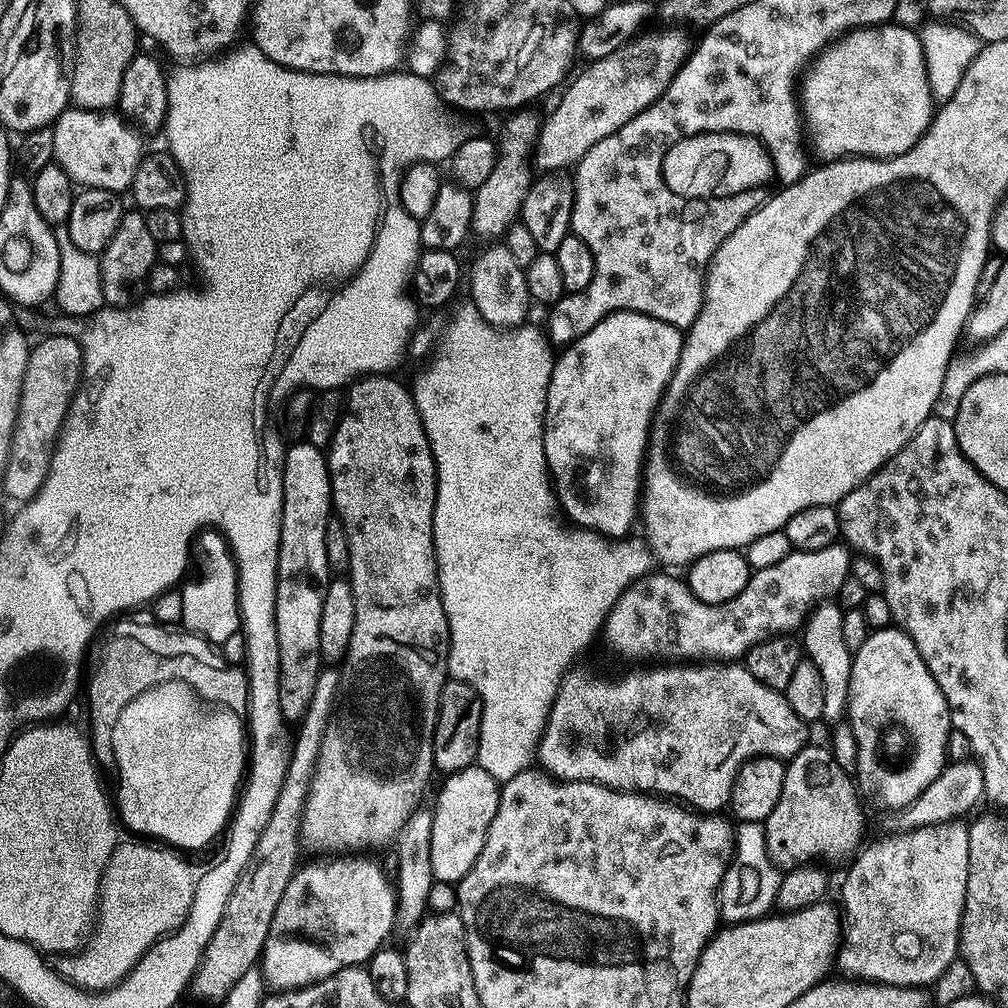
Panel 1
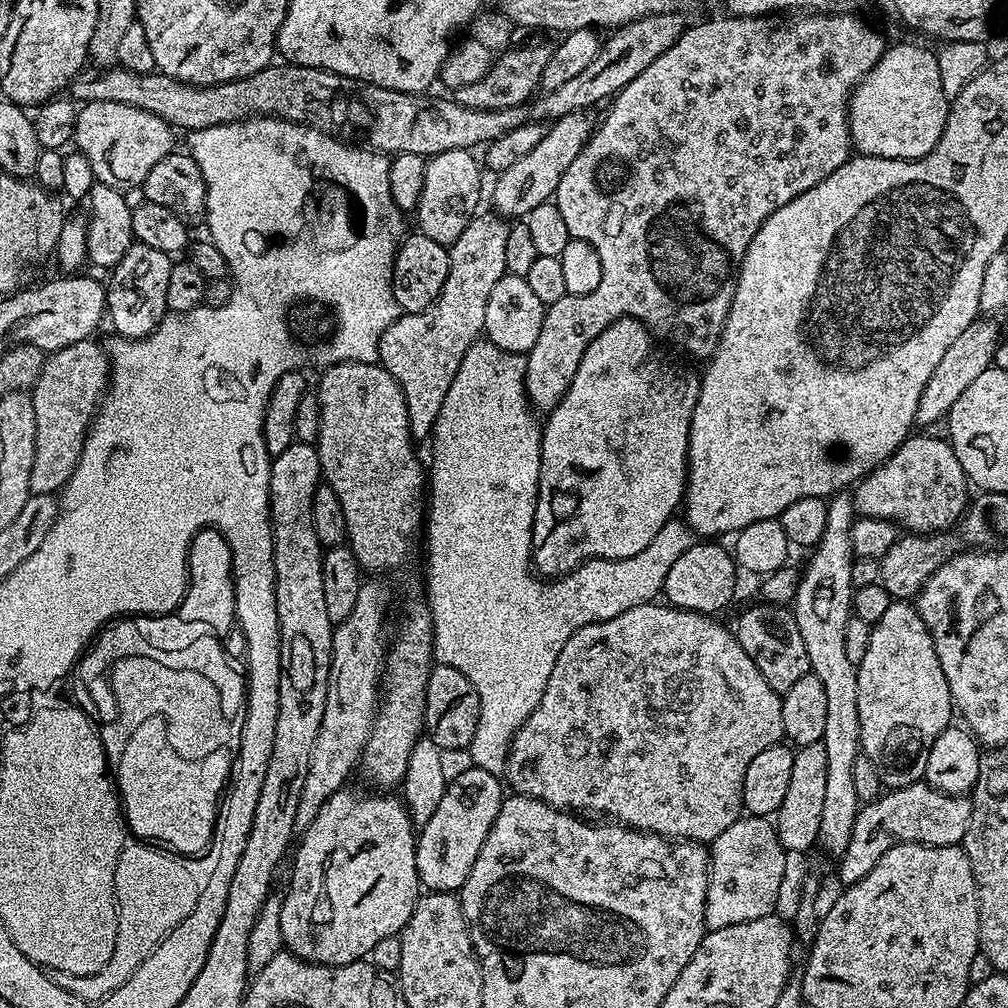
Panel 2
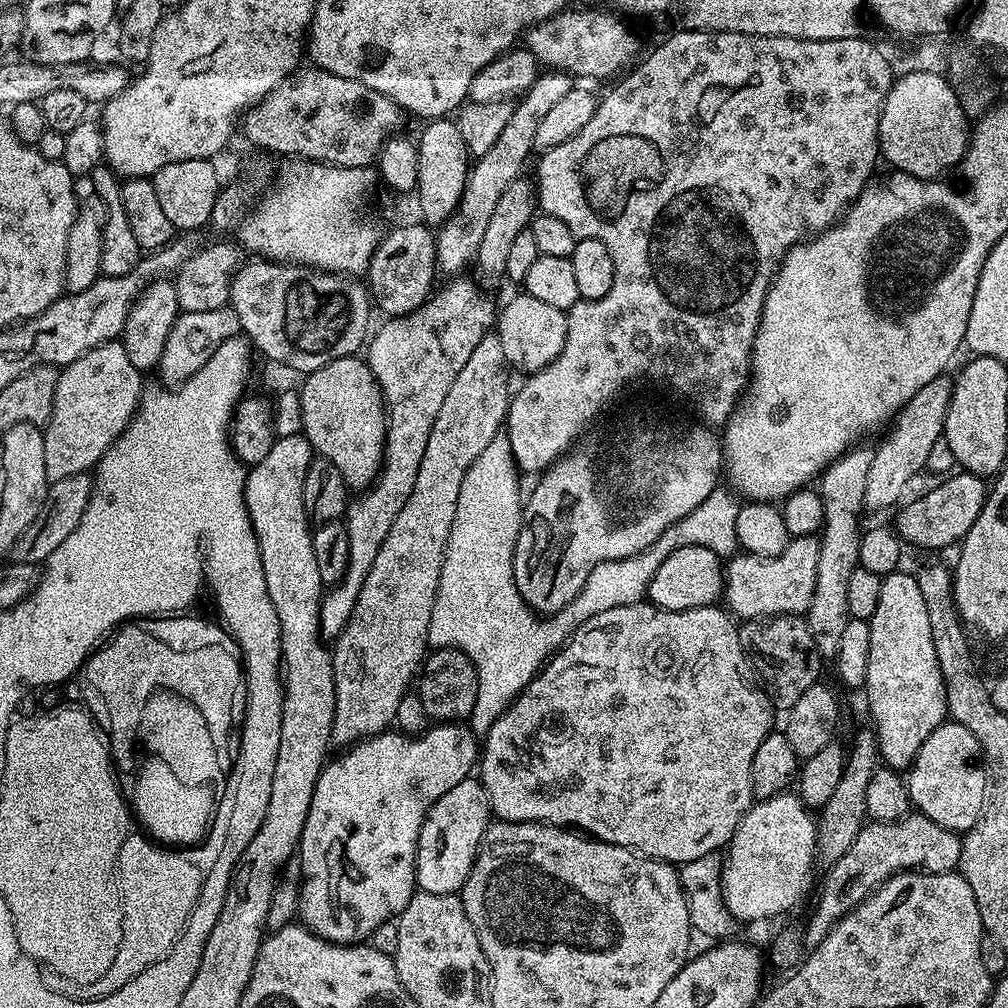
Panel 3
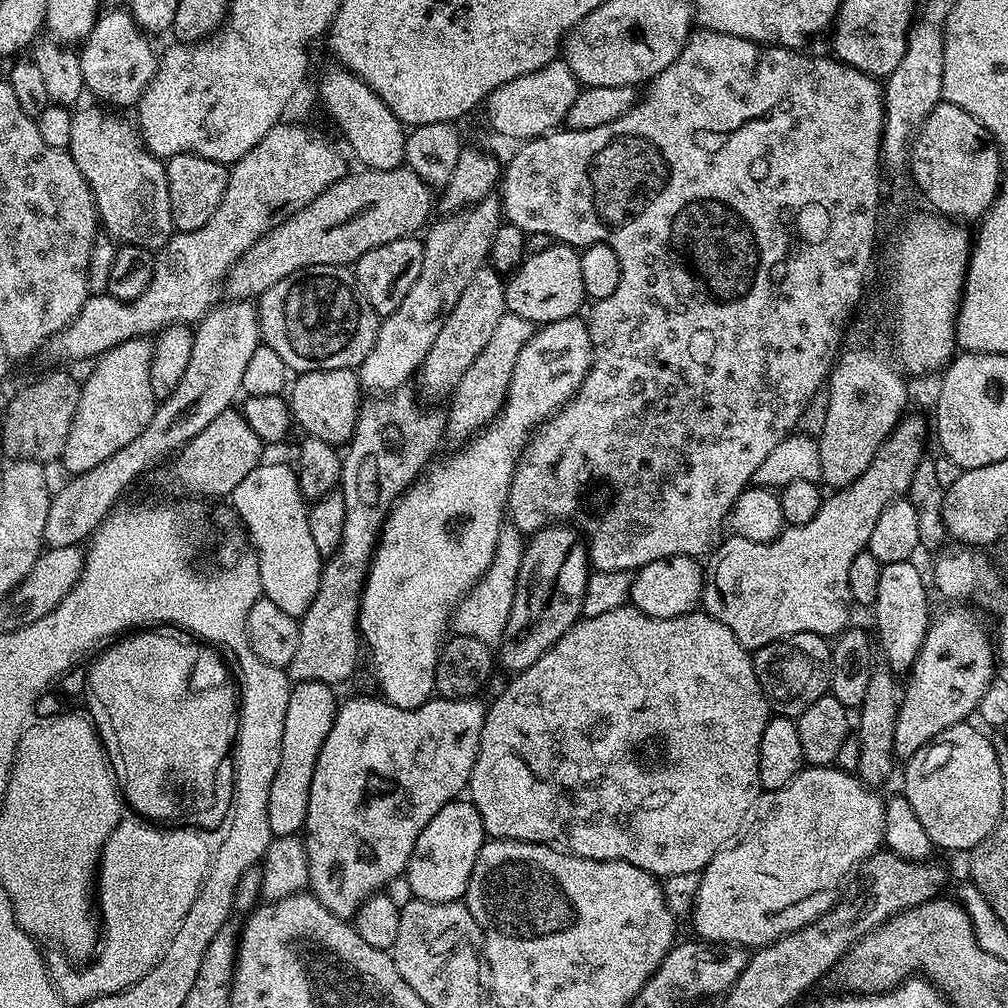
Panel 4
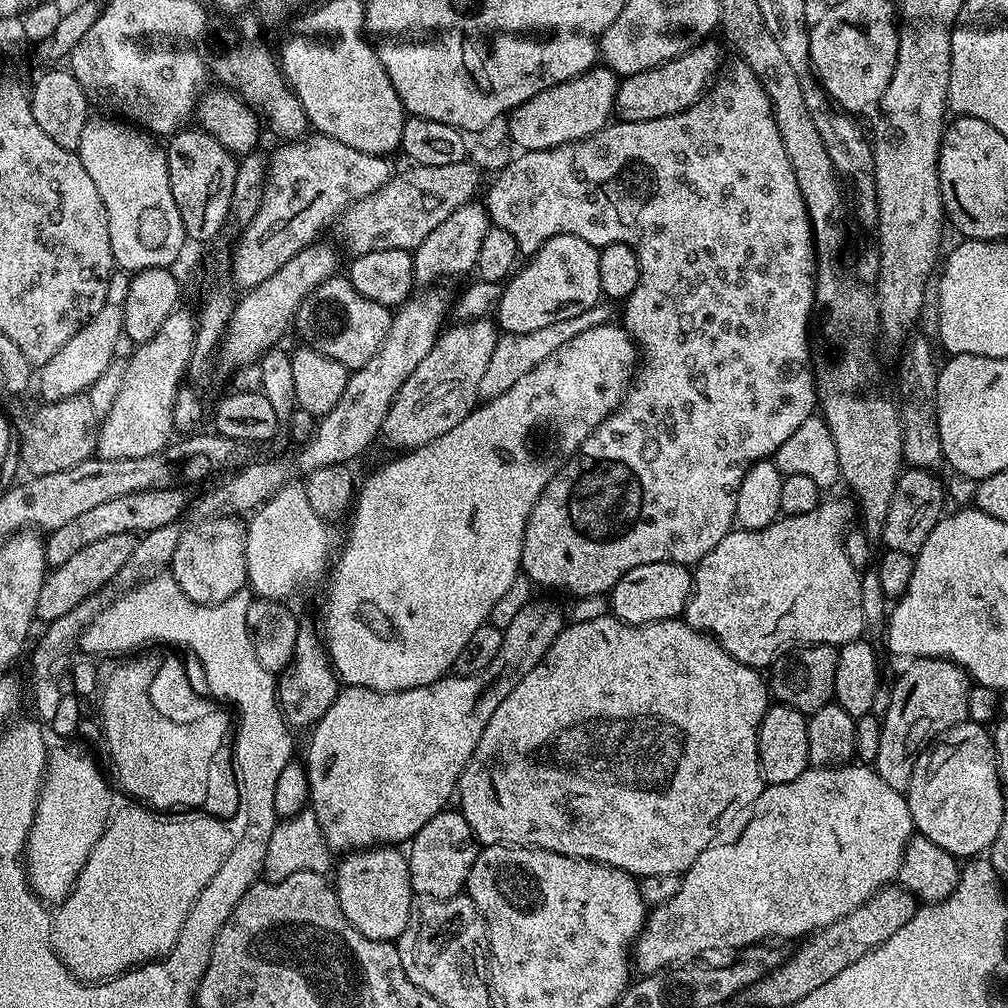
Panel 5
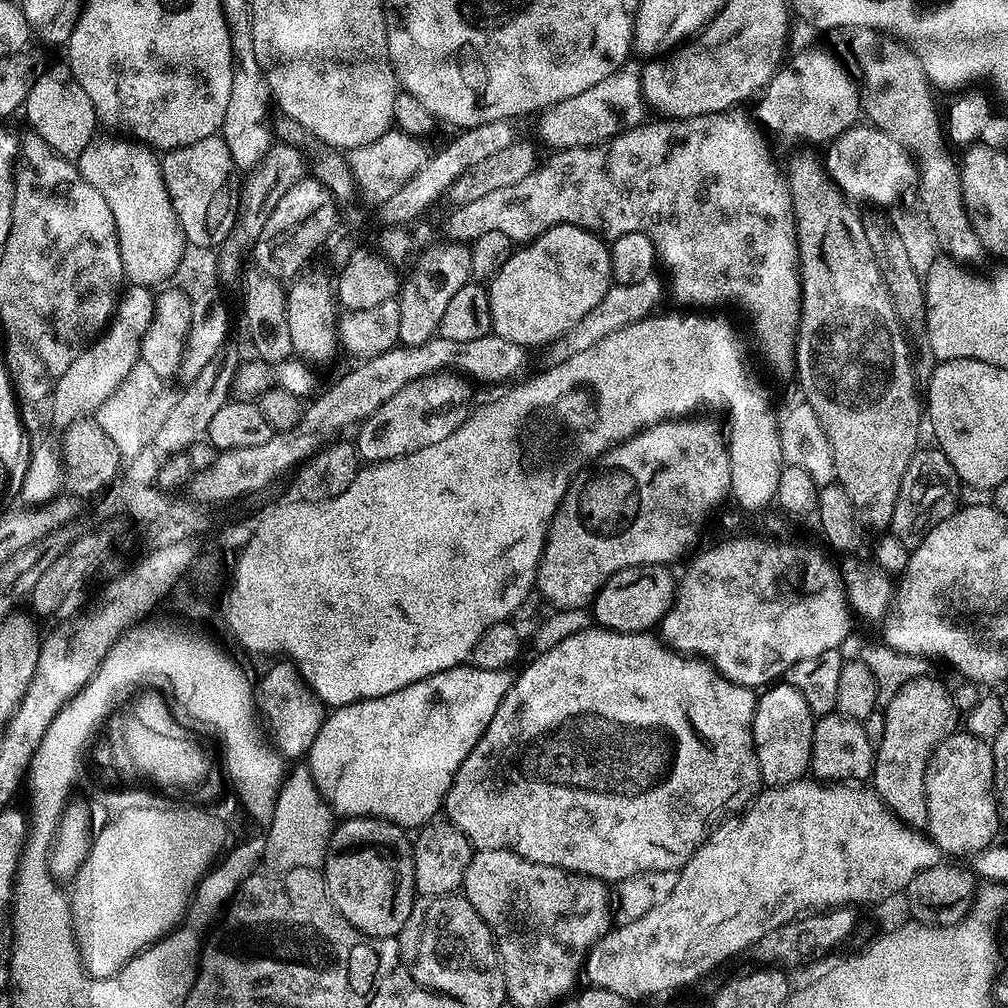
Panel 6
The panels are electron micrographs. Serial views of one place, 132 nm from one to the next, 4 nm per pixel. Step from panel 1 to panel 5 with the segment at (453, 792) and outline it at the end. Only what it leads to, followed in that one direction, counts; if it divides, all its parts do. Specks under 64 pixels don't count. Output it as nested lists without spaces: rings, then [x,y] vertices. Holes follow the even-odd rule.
[[[458,810],[439,812],[433,820],[426,822],[422,830],[418,830],[412,846],[406,855],[413,893],[445,900],[465,891],[478,851],[478,841],[462,813]]]

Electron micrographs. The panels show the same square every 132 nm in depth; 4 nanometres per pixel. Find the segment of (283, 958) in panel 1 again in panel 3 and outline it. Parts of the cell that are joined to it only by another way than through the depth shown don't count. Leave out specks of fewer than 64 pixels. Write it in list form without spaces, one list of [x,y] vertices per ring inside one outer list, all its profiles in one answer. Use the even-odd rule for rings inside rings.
[[[440,722],[435,726],[429,726],[419,734],[405,734],[399,730],[385,730],[376,736],[368,736],[364,740],[357,740],[340,757],[329,759],[320,772],[318,782],[314,786],[314,798],[310,802],[310,814],[306,814],[306,826],[300,835],[300,847],[298,859],[302,879],[300,882],[300,910],[299,919],[305,928],[312,931],[315,936],[321,936],[331,944],[358,944],[367,941],[372,932],[382,922],[396,920],[400,912],[410,902],[410,898],[418,891],[416,887],[416,843],[420,837],[420,831],[424,825],[426,814],[432,808],[432,804],[446,790],[458,786],[458,782],[469,779],[468,772],[478,764],[478,737],[471,727],[460,722]]]

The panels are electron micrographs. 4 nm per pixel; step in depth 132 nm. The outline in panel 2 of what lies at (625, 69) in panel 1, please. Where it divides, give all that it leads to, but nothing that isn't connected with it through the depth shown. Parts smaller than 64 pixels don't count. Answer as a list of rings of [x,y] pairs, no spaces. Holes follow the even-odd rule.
[[[574,112],[553,121],[547,127],[541,142],[525,158],[514,162],[514,165],[497,175],[492,190],[493,211],[497,215],[507,220],[527,217],[530,210],[547,203],[555,195],[562,174],[570,168],[594,131],[593,123],[588,117],[586,112]]]

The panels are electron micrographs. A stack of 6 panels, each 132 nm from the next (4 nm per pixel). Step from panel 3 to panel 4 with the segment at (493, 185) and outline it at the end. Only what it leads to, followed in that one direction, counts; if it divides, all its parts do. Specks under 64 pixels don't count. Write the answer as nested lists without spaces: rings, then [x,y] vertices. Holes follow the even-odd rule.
[[[484,197],[478,203],[440,219],[442,220],[436,223],[433,221],[425,231],[426,238],[423,237],[422,240],[424,245],[422,271],[418,280],[410,286],[410,294],[406,294],[406,298],[402,298],[402,306],[398,306],[398,310],[394,310],[379,321],[374,346],[370,350],[370,354],[366,354],[366,358],[360,363],[358,369],[360,387],[367,391],[369,388],[372,394],[395,393],[405,387],[404,383],[411,376],[413,379],[417,375],[426,354],[434,346],[434,338],[438,338],[438,330],[442,330],[442,322],[446,322],[450,310],[454,310],[454,302],[458,302],[458,298],[462,298],[462,290],[468,286],[472,276],[487,261],[494,234],[502,223],[502,204],[497,197]]]

